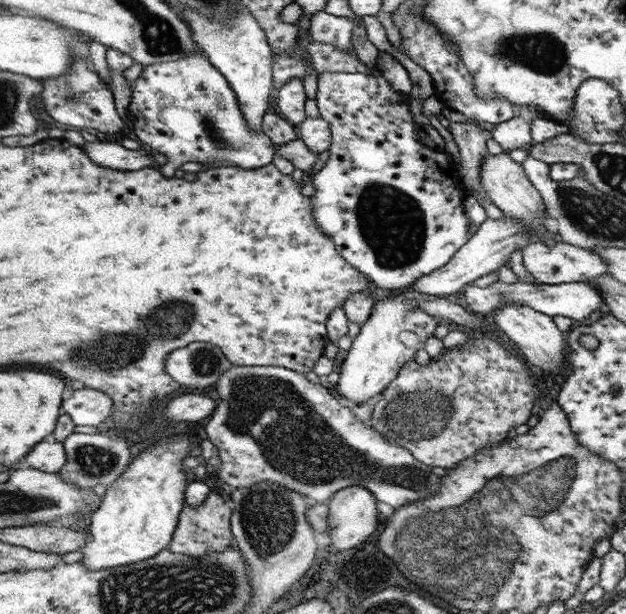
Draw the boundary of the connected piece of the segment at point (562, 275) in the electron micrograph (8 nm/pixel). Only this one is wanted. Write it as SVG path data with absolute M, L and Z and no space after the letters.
M561 240L551 247L543 242L535 241L523 247L521 252L525 269L533 275L535 281L543 284L557 285L567 282L587 282L590 279L607 274L609 271L606 259L603 259L598 252L577 247L575 244L568 244Z

